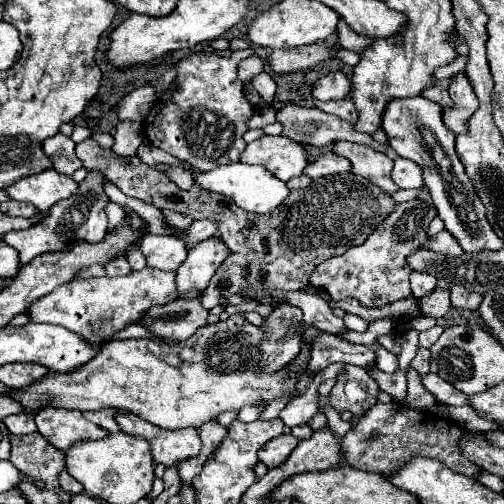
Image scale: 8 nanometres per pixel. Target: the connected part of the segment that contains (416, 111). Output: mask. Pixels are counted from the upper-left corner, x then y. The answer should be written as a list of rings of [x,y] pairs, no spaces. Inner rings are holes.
[[[422,96],[396,98],[388,104],[382,116],[382,128],[398,156],[408,158],[422,166],[424,184],[432,194],[434,208],[438,210],[438,218],[444,222],[446,230],[458,240],[462,250],[468,254],[478,254],[484,250],[500,250],[502,242],[494,234],[492,226],[488,224],[484,206],[480,204],[480,198],[476,196],[470,180],[464,176],[464,166],[460,164],[454,150],[456,134],[452,134],[452,130],[444,124],[440,106]],[[424,132],[430,132],[434,136],[434,142],[428,144]]]

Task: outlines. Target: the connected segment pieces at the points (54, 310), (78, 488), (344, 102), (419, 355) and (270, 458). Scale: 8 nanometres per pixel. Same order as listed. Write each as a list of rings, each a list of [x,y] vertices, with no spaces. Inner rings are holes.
[[[144,268],[120,278],[102,276],[68,282],[56,288],[56,292],[50,292],[48,296],[36,300],[36,304],[32,304],[28,312],[32,322],[58,324],[72,332],[78,332],[86,340],[92,340],[92,344],[102,344],[124,326],[136,324],[150,306],[168,304],[176,298],[180,298],[180,294],[174,288],[174,272]]]
[[[62,470],[62,474],[60,474],[60,486],[70,494],[80,494],[82,492],[82,484],[76,478],[72,478],[66,470]]]
[[[342,98],[342,100],[328,100],[328,102],[316,101],[316,108],[324,110],[328,114],[340,116],[342,120],[348,120],[354,124],[358,118],[358,112],[352,104],[351,98]]]
[[[418,348],[418,350],[416,350],[416,356],[414,356],[414,360],[412,360],[412,368],[414,368],[420,376],[430,374],[430,350]]]
[[[292,434],[290,436],[276,436],[274,440],[268,440],[262,448],[260,448],[260,452],[258,452],[258,458],[260,458],[260,462],[264,462],[266,466],[280,466],[288,456],[290,456],[290,452],[298,446],[298,438],[294,438]]]

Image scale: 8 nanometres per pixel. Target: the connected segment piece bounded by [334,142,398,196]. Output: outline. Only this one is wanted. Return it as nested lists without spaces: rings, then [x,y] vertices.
[[[336,142],[334,152],[348,158],[352,162],[352,172],[370,180],[378,188],[382,188],[386,194],[394,194],[398,186],[390,178],[392,172],[392,158],[372,150],[370,146],[354,144],[354,142]]]

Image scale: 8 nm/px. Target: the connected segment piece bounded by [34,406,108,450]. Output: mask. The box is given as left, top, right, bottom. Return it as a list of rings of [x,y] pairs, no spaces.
[[[48,406],[48,408],[42,408],[34,416],[34,420],[36,420],[38,432],[42,432],[46,440],[60,450],[68,450],[82,440],[100,440],[108,436],[108,430],[86,420],[80,410]]]

